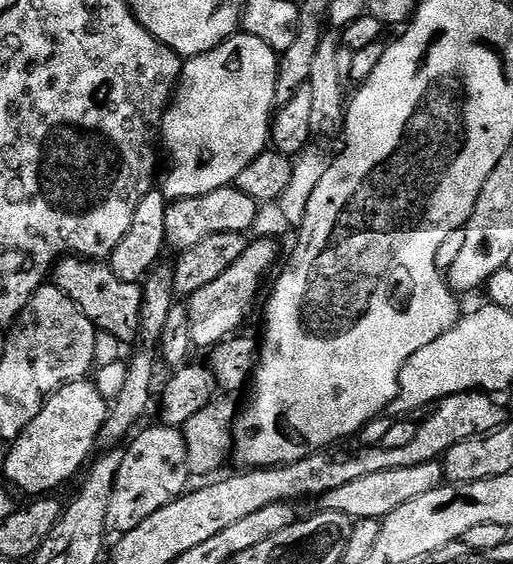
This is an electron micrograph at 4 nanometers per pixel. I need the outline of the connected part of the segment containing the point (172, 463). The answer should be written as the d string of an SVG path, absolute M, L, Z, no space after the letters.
M144 427L136 431L133 439L126 445L121 470L117 470L117 480L113 482L113 498L109 498L109 514L105 514L108 533L122 534L133 530L133 526L141 526L141 522L145 522L149 514L157 514L157 510L169 506L169 502L173 502L188 491L187 479L192 479L193 473L187 461L187 447L183 433L178 428L158 427Z

